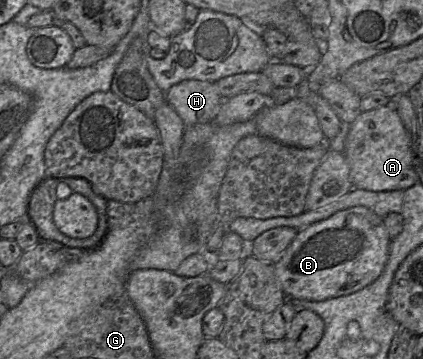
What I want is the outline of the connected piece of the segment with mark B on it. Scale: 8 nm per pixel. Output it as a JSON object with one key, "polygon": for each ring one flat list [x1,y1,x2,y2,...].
{"polygon":[[363,206,348,208,298,231,274,263,274,272,289,300,324,301,349,295,381,275,391,240,383,218]]}

